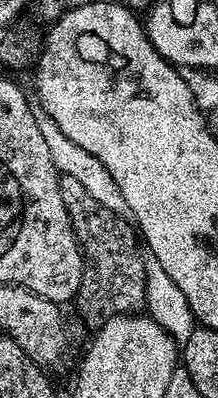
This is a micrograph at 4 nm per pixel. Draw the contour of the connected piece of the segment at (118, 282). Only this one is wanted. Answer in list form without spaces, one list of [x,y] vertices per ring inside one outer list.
[[[64,175],[59,178],[58,197],[64,201],[66,215],[72,221],[74,236],[78,239],[78,250],[82,253],[82,276],[78,294],[74,296],[72,303],[73,306],[78,306],[83,321],[91,323],[91,328],[97,329],[113,315],[137,312],[146,301],[146,270],[139,232],[123,216],[112,213],[112,209],[104,209],[104,205],[100,205],[100,201],[96,201],[96,197],[92,197],[92,193],[88,193],[88,189],[84,189],[84,185],[80,185],[80,181],[75,181],[73,177]]]

